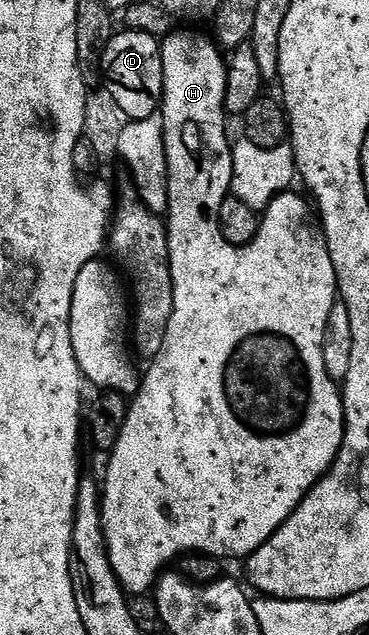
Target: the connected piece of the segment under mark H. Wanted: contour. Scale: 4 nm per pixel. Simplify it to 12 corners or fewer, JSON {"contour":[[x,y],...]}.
{"contour":[[161,40],[174,312],[109,452],[130,597],[249,557],[346,432],[293,190],[229,243],[228,59]]}

